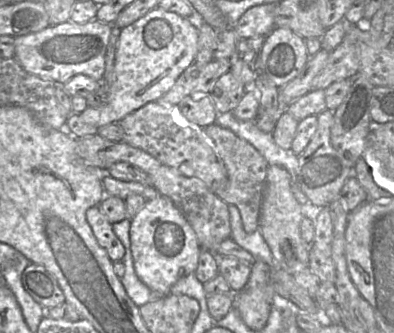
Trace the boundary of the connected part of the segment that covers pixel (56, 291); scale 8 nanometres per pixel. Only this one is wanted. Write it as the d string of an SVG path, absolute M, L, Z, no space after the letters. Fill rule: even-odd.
M30 263L21 273L24 290L44 309L66 302L56 278L42 265Z

